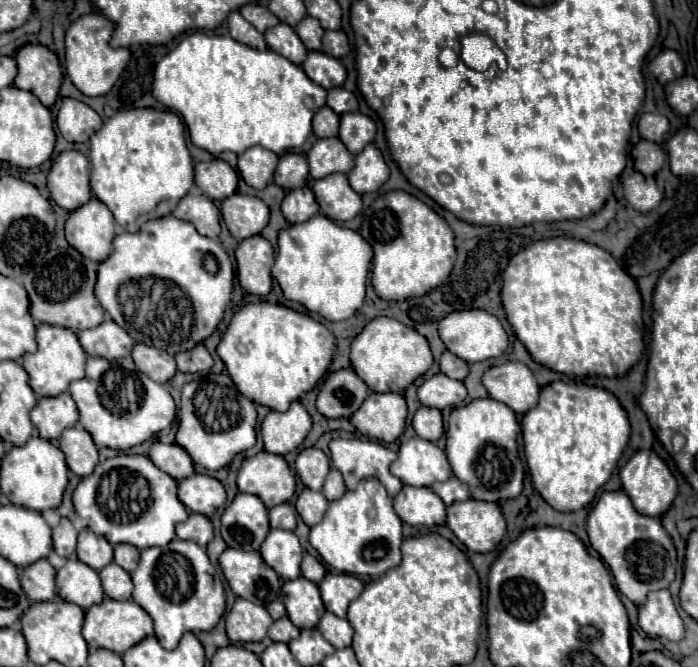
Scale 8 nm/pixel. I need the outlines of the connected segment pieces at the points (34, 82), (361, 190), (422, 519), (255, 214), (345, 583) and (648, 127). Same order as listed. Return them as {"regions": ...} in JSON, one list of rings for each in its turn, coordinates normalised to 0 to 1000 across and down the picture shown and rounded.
{"regions":[[[[39,66],[24,78],[21,93],[27,108],[19,126],[30,135],[50,141],[62,159],[73,162],[82,150],[90,120],[82,84],[67,69]]],[[[537,216],[523,219],[517,231],[509,234],[509,249],[497,261],[503,282],[511,291],[526,291],[543,285],[554,267],[557,267],[557,252],[546,234],[546,228],[537,222]]],[[[577,729],[563,747],[566,771],[592,792],[617,792],[638,786],[638,756],[617,732]]],[[[334,291],[317,303],[317,324],[340,360],[368,354],[385,333],[385,312],[377,300],[354,291]]],[[[468,861],[466,870],[457,876],[457,885],[466,912],[486,927],[494,927],[497,909],[517,891],[520,873],[500,861]]],[[[921,171],[915,177],[915,201],[930,210],[930,213],[938,213],[938,216],[947,216],[950,213],[950,204],[953,198],[958,195],[958,180],[947,171]]]]}

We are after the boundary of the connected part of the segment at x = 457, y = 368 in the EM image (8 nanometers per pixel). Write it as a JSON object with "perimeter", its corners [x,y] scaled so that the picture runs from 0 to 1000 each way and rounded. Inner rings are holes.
{"perimeter":[[[635,528],[632,534],[632,558],[649,570],[666,570],[672,561],[672,549],[666,540],[655,537],[646,528]]]}

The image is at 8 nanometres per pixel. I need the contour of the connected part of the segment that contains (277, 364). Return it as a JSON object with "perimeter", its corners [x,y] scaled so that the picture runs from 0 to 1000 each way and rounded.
{"perimeter":[[[354,456],[331,477],[311,531],[351,597],[408,618],[417,603],[448,585],[466,564],[480,528],[480,504],[460,483],[403,456]]]}

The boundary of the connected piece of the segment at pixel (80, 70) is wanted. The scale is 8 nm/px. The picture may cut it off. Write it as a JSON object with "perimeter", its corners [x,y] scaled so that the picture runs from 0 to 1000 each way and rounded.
{"perimeter":[[[130,18],[107,30],[93,54],[93,108],[107,132],[122,144],[150,144],[182,99],[188,78],[182,72],[159,72],[156,57],[165,36],[142,18]]]}

